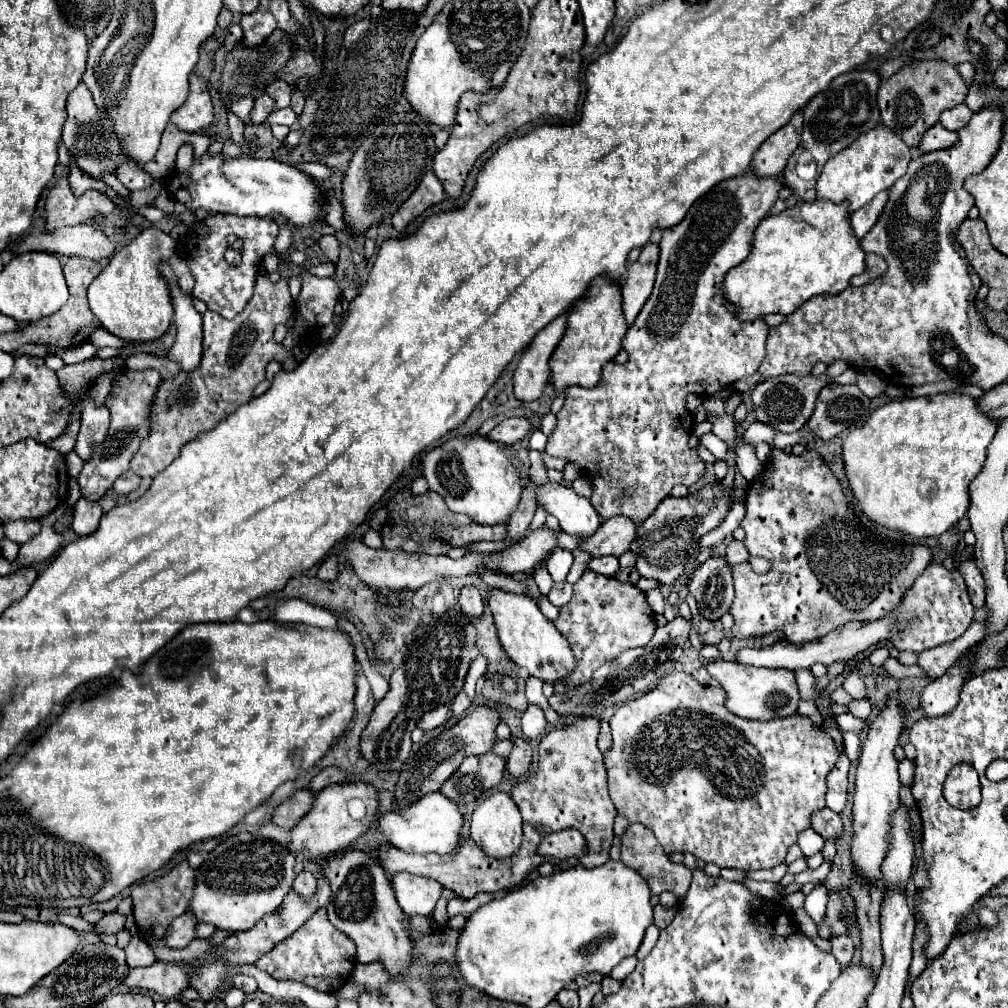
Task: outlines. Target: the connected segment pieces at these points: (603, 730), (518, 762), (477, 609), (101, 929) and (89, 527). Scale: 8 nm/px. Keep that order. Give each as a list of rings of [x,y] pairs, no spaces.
[[[601,720],[601,728],[599,728],[599,748],[601,752],[605,752],[611,746],[611,730],[607,720]]]
[[[511,736],[511,742],[513,742],[513,750],[507,758],[507,770],[515,776],[521,776],[529,764],[531,764],[531,746],[529,746],[529,740],[521,738],[521,736]]]
[[[465,586],[461,588],[461,594],[459,594],[459,604],[461,604],[461,610],[465,616],[469,618],[479,618],[483,614],[483,596],[477,588],[473,586]]]
[[[119,912],[113,914],[105,914],[97,924],[95,924],[95,932],[97,936],[107,936],[107,934],[117,934],[125,924],[125,916],[121,916]]]
[[[79,498],[77,504],[73,506],[73,524],[71,526],[79,536],[87,536],[97,530],[101,516],[103,516],[103,510],[101,510],[99,502]]]

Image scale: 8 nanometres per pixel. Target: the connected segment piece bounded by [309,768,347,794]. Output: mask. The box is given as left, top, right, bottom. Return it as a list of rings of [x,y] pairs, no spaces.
[[[325,768],[323,772],[319,772],[311,782],[309,782],[309,790],[313,794],[317,794],[319,790],[323,790],[325,786],[331,786],[331,784],[339,784],[339,782],[345,782],[347,776],[343,770],[339,768]]]

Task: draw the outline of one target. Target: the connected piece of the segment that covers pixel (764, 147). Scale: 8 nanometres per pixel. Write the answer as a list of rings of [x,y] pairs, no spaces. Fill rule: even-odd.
[[[797,112],[787,126],[779,128],[779,132],[771,134],[761,144],[761,148],[755,152],[755,156],[751,160],[751,170],[759,178],[773,178],[785,170],[787,160],[799,146],[801,126],[803,126],[803,116],[801,116],[801,112]]]

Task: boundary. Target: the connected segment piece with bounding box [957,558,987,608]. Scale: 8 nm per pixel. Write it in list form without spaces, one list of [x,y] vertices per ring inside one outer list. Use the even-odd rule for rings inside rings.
[[[965,558],[959,562],[959,574],[963,576],[965,584],[967,584],[967,590],[969,590],[969,598],[973,602],[975,608],[983,606],[985,604],[985,592],[987,592],[987,586],[985,586],[985,580],[983,580],[983,574],[979,572],[977,564],[973,558]]]

